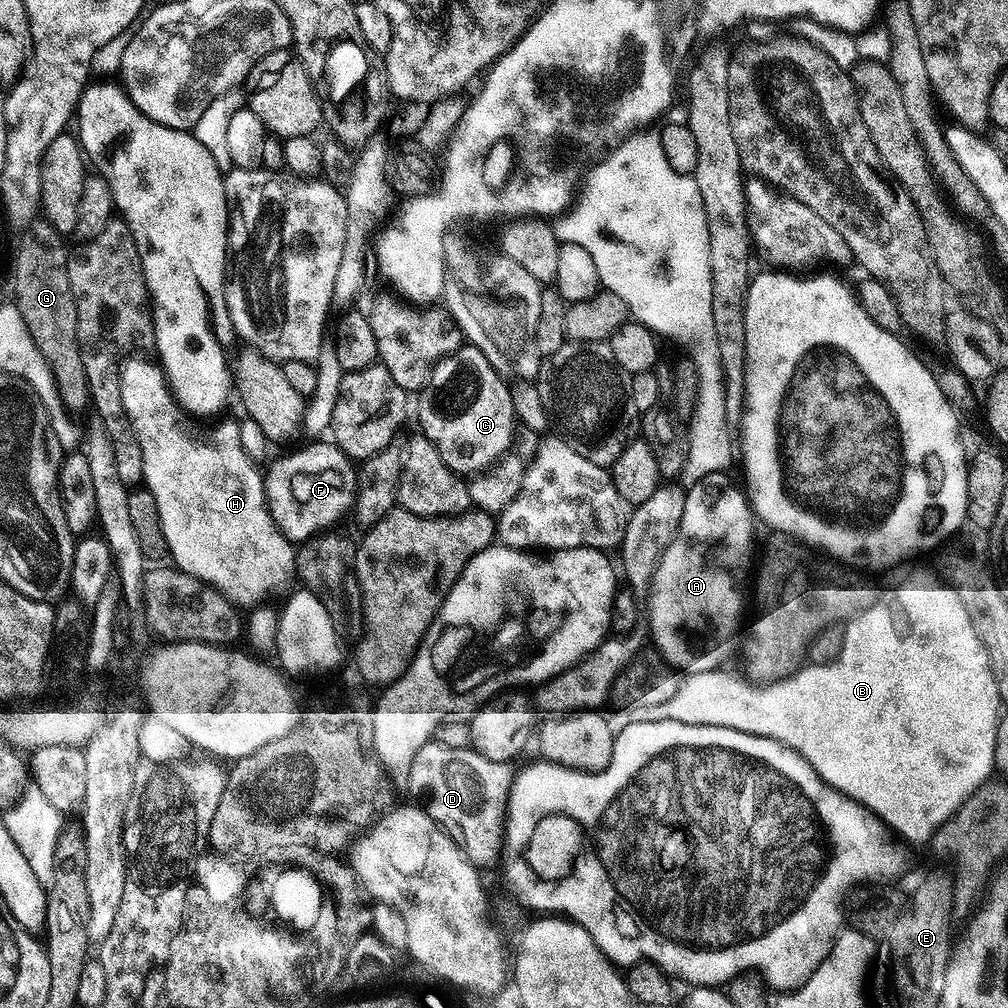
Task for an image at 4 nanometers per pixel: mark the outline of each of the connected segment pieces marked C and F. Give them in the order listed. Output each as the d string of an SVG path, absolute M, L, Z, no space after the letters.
M462 346L445 360L432 365L430 378L418 393L419 431L434 444L449 470L457 474L483 473L513 447L518 421L513 408L513 393L507 387L509 385L492 369L490 362L486 362L484 355L471 346Z
M308 442L305 448L292 452L289 456L281 458L277 464L272 465L268 472L263 473L264 496L268 499L268 512L272 515L272 521L278 526L278 530L287 540L303 542L312 537L327 533L335 529L336 523L344 515L353 511L356 502L356 478L357 469L348 455L334 442Z

